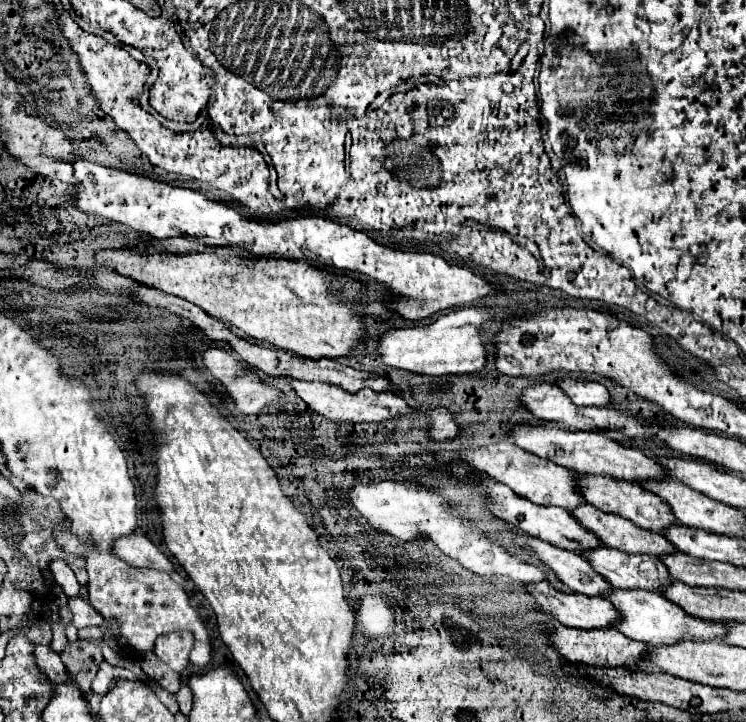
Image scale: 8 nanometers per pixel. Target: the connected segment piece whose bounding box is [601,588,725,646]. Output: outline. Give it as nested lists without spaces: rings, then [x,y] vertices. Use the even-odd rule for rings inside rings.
[[[611,588],[609,592],[601,594],[607,598],[615,610],[621,614],[617,620],[615,628],[625,634],[629,640],[639,640],[645,642],[647,646],[657,646],[657,644],[673,644],[673,640],[721,640],[725,636],[725,626],[719,622],[703,622],[699,618],[693,618],[677,604],[665,600],[657,592],[649,590],[623,590],[623,588]]]

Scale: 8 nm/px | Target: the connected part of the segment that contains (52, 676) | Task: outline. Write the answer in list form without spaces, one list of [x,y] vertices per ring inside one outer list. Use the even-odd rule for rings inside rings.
[[[37,644],[35,646],[35,660],[37,660],[37,666],[49,676],[49,680],[53,684],[65,684],[65,680],[69,680],[65,664],[61,662],[59,654],[55,654],[51,650],[51,646]]]

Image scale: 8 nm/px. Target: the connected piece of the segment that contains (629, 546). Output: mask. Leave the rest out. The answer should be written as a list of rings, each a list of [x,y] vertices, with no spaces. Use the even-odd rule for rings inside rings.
[[[581,504],[571,510],[571,514],[583,528],[593,532],[609,548],[621,548],[623,552],[651,556],[657,556],[657,552],[675,552],[673,544],[669,544],[665,536],[643,530],[623,516],[605,514],[591,504]]]

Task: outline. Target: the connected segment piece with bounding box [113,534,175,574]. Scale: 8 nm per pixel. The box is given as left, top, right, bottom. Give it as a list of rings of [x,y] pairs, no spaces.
[[[133,534],[117,540],[117,544],[113,544],[113,550],[117,556],[121,556],[121,560],[125,558],[125,562],[133,564],[135,568],[153,568],[167,574],[175,572],[173,562],[163,552],[159,552],[159,548],[143,534]]]

